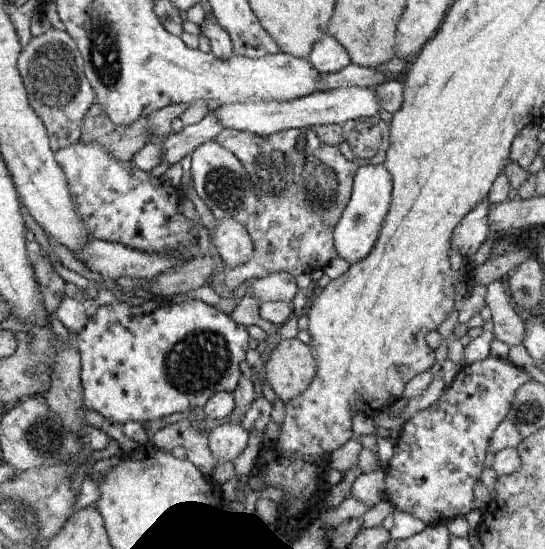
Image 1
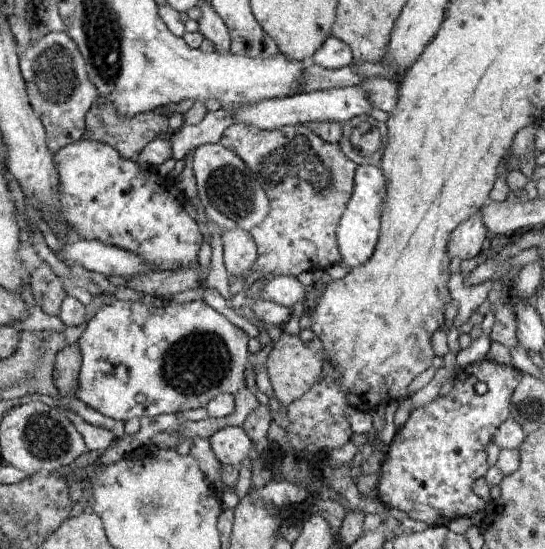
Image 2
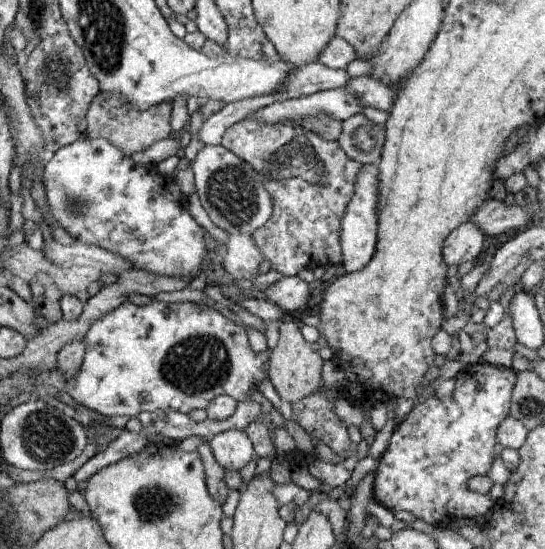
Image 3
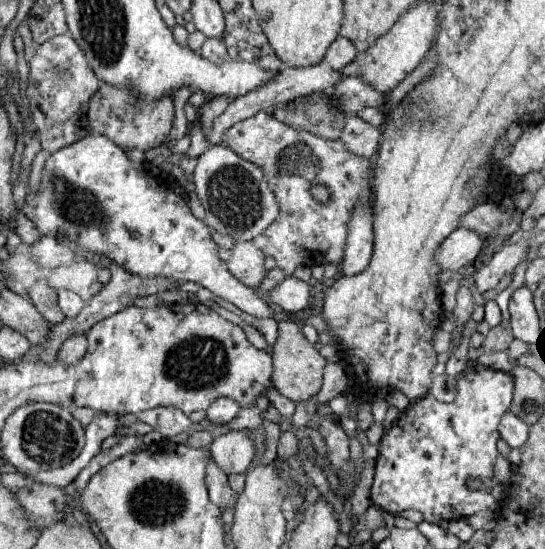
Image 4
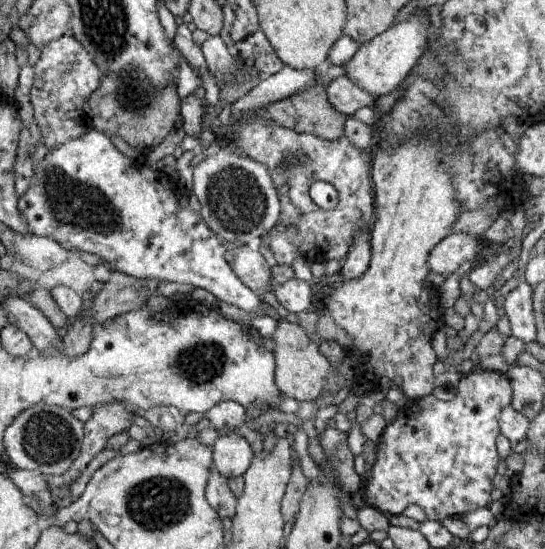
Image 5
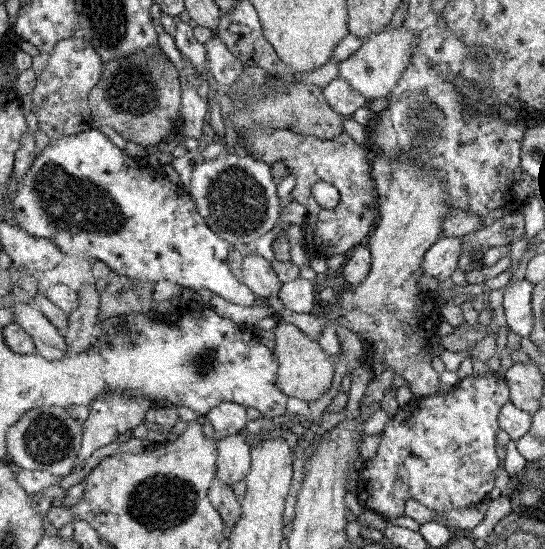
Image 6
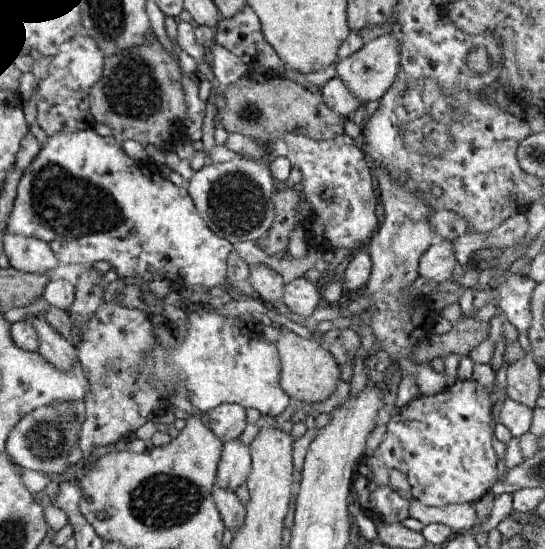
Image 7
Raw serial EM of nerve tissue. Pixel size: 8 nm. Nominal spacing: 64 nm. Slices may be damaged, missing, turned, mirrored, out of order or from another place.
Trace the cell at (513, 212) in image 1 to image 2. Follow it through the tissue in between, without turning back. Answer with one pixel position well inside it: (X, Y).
(499, 219)

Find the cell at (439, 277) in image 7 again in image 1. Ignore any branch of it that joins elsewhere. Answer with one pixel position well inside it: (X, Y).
(474, 230)

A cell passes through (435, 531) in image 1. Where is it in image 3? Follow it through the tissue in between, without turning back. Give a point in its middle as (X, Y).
(409, 545)

